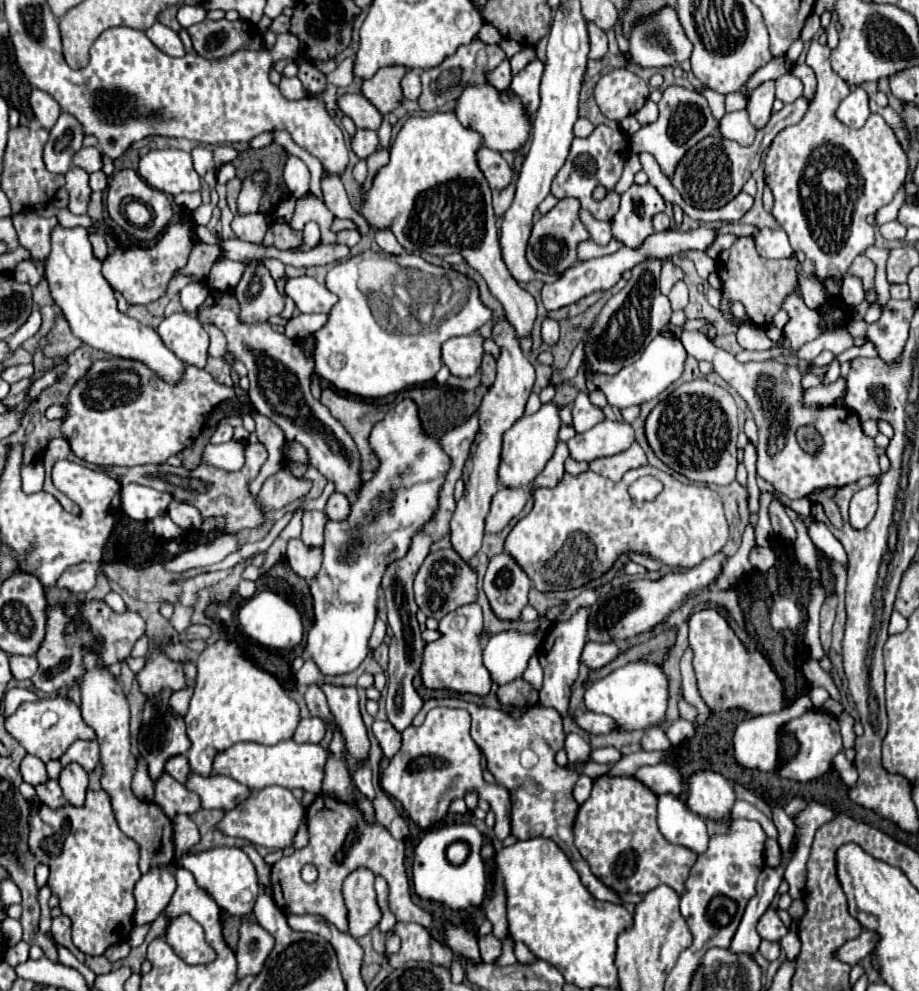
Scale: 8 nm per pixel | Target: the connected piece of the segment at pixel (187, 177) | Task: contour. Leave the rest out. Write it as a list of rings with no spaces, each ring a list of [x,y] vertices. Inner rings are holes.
[[[153,149],[139,159],[139,177],[153,189],[179,195],[183,191],[199,191],[201,179],[193,169],[191,155],[179,149]]]

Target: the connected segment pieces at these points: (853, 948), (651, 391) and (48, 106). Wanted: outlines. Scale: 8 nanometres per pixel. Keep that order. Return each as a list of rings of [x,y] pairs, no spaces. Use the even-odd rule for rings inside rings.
[[[863,931],[857,939],[851,939],[845,945],[841,945],[835,951],[835,957],[847,965],[857,965],[863,957],[867,957],[873,951],[875,943],[877,943],[877,935],[873,935],[871,931]]]
[[[657,335],[645,347],[641,359],[635,361],[633,365],[623,367],[617,375],[603,375],[603,373],[591,373],[589,371],[589,379],[605,393],[609,405],[615,405],[615,407],[623,409],[623,407],[641,405],[645,401],[655,399],[661,391],[665,391],[671,383],[675,383],[683,375],[685,359],[687,359],[687,351],[685,351],[683,343],[677,337]]]
[[[33,89],[29,101],[31,101],[31,109],[33,109],[33,115],[37,117],[37,121],[45,129],[51,129],[59,117],[59,113],[61,113],[59,103],[49,93],[45,93],[41,89]]]

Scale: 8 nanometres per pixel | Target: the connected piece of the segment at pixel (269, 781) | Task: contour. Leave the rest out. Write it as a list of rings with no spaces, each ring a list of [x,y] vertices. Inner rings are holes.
[[[293,739],[281,741],[273,747],[261,745],[261,743],[235,743],[233,747],[221,751],[213,759],[213,773],[215,775],[227,775],[235,781],[243,783],[249,789],[263,789],[269,785],[281,785],[287,789],[301,787],[309,793],[321,793],[321,781],[323,781],[323,767],[329,753],[321,745],[305,743],[299,745]]]

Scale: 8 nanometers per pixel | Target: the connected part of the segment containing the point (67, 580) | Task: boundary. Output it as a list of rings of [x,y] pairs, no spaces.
[[[79,563],[63,571],[63,575],[57,581],[59,589],[65,589],[73,595],[87,593],[95,585],[95,575],[99,571],[99,563]]]

